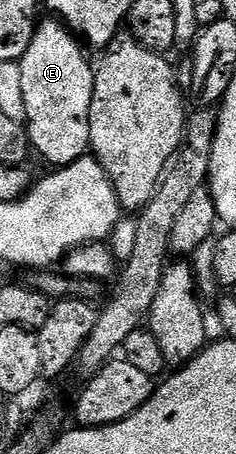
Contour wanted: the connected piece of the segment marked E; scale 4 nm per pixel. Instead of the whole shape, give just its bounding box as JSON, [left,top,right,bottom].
[20,18,95,168]

